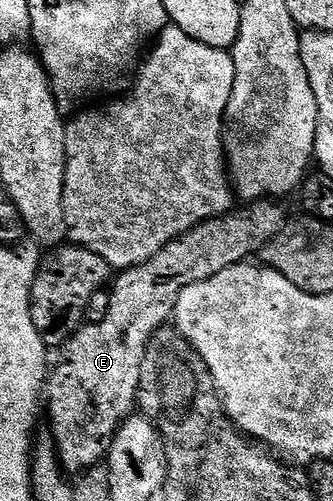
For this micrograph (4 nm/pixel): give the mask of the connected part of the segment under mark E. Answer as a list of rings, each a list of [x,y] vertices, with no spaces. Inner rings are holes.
[[[273,198],[254,200],[241,206],[245,208],[239,206],[221,216],[205,220],[183,233],[178,240],[171,241],[155,258],[116,273],[105,317],[98,324],[86,323],[65,343],[59,352],[61,361],[58,364],[56,361],[47,381],[47,420],[49,416],[49,424],[53,427],[51,440],[66,473],[88,473],[100,465],[97,464],[100,460],[102,463],[108,457],[122,423],[134,415],[141,391],[141,371],[151,338],[170,323],[179,294],[187,286],[219,274],[219,270],[246,263],[268,246],[287,223],[287,215],[277,204],[280,203]]]

